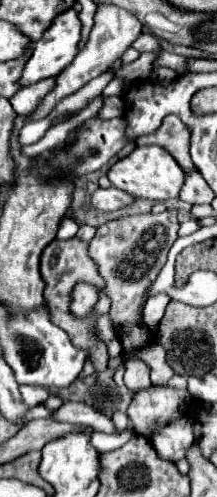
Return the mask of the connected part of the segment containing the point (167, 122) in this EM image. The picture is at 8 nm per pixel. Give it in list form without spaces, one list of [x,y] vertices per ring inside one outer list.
[[[166,116],[164,122],[162,122],[162,126],[156,132],[152,132],[150,136],[140,136],[134,142],[136,142],[136,146],[158,144],[158,146],[166,148],[184,170],[194,168],[194,164],[190,160],[190,154],[188,154],[190,132],[186,130],[184,122],[178,116]]]

